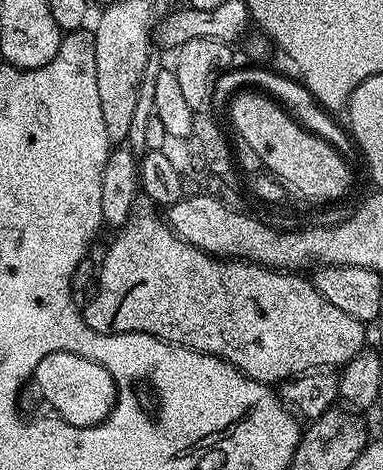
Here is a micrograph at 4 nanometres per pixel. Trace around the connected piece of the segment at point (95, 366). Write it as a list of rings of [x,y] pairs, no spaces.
[[[68,351],[49,353],[40,359],[40,363],[36,363],[32,385],[38,388],[39,395],[54,408],[51,410],[69,425],[92,427],[115,412],[114,400],[118,397],[119,386],[109,368],[100,361],[84,359]]]

